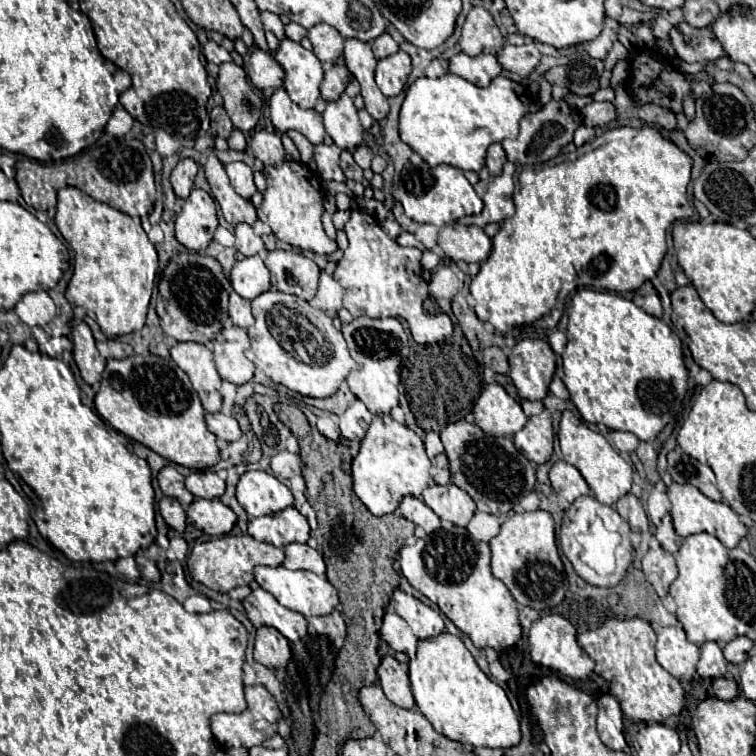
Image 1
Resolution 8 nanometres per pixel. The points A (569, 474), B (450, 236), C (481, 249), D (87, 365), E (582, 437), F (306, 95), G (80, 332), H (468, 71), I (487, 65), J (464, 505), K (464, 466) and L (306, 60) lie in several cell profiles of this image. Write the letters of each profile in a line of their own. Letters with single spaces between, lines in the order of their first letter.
A
B C
D G
E
F L
H I
J
K

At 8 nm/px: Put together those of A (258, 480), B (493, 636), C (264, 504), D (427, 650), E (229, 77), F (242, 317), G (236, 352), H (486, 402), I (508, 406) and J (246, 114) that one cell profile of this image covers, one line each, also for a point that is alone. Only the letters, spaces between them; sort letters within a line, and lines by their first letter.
A C
B
D
E J
F
G
H I

